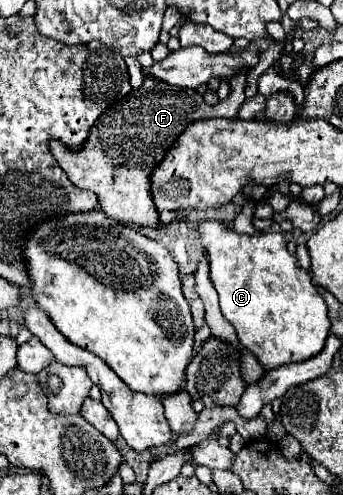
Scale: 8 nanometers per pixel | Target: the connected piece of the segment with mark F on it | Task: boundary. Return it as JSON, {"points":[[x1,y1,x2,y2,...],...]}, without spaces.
{"points":[[247,70,229,82,231,96,237,96,237,100,227,98,215,106,207,104,193,88,173,88,159,80,145,80,139,90,131,90,129,96,123,96,115,106,97,118,97,124,89,132,89,140,85,140,85,148,73,152,73,148,65,148,61,140,49,140,49,148,77,188,97,194,99,206,109,218,127,226,137,224,159,228,159,214,149,192,151,172,161,162,167,148,173,146,177,136,191,122,213,116,237,116,241,104,245,102,246,76]]}

